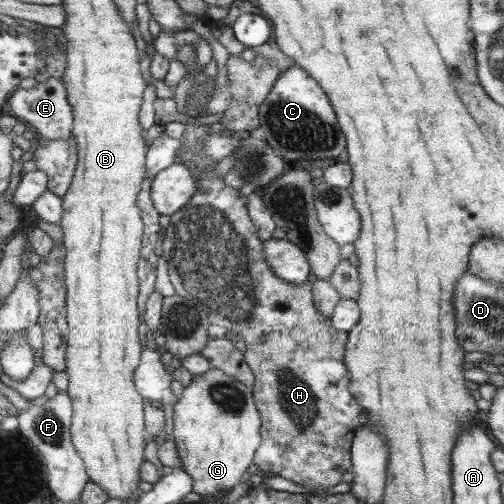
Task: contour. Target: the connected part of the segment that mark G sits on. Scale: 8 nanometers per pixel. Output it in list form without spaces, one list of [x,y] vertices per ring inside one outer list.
[[[215,368],[193,375],[189,386],[183,387],[181,397],[172,407],[171,440],[176,446],[181,469],[191,477],[193,493],[214,496],[221,491],[231,491],[239,484],[251,458],[255,458],[253,452],[261,442],[261,426],[251,390],[252,387],[243,386]]]

